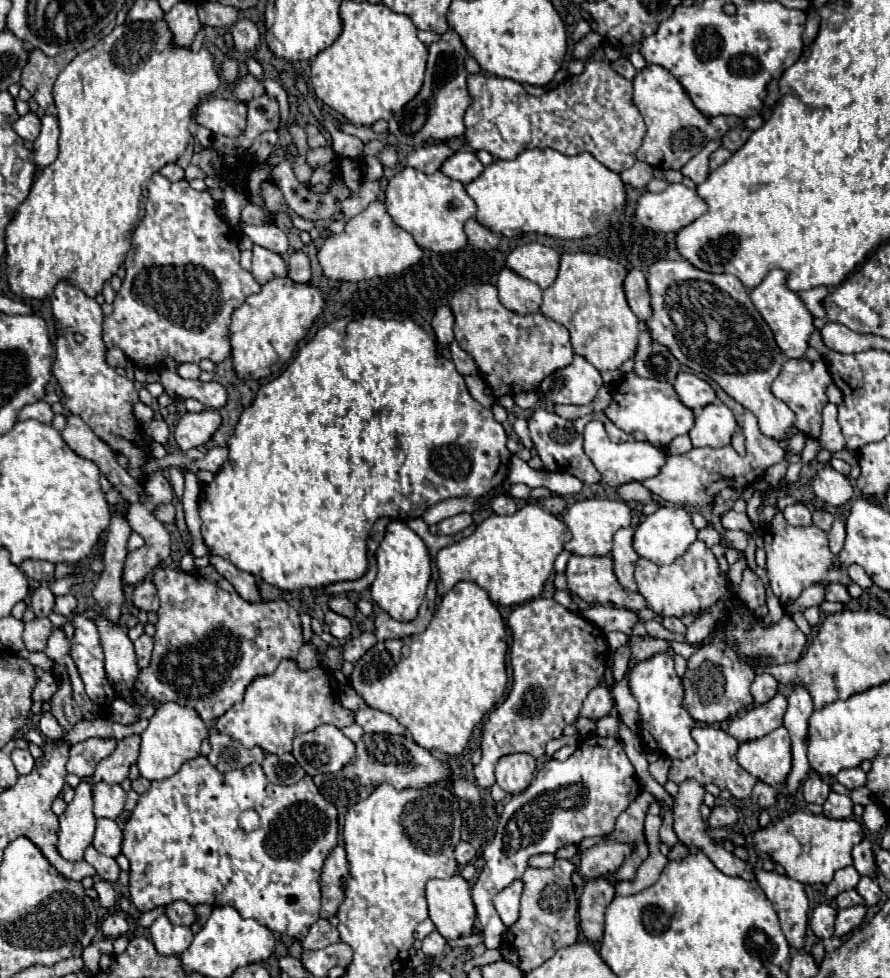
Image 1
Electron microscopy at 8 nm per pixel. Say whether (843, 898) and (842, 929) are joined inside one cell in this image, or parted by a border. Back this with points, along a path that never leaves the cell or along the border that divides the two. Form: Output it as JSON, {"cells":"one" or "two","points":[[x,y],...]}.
{"cells":"two","points":[[840,909],[847,909],[848,907],[855,907],[856,905],[864,904]]}

